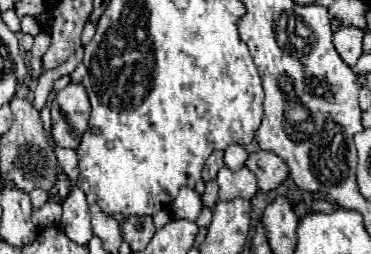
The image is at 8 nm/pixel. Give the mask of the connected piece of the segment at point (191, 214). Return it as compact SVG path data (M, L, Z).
M182 188L174 204L170 204L170 212L174 218L186 218L186 220L196 220L202 210L200 196L192 188Z

